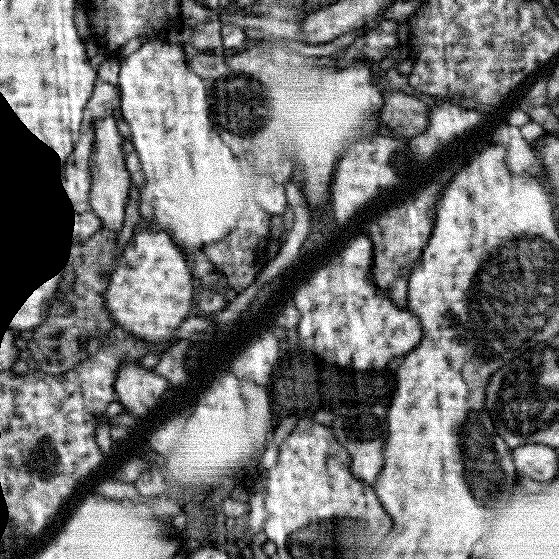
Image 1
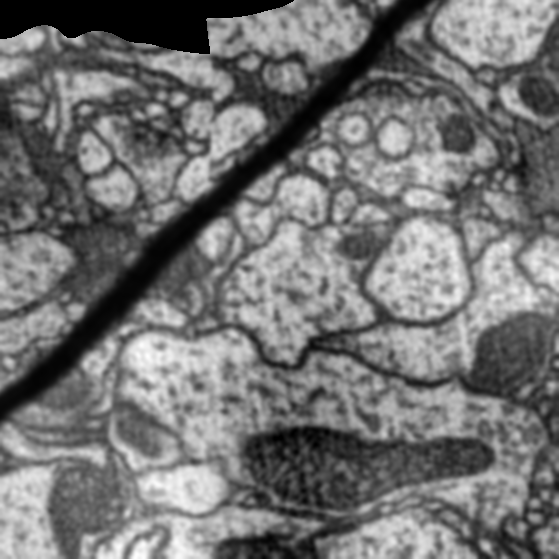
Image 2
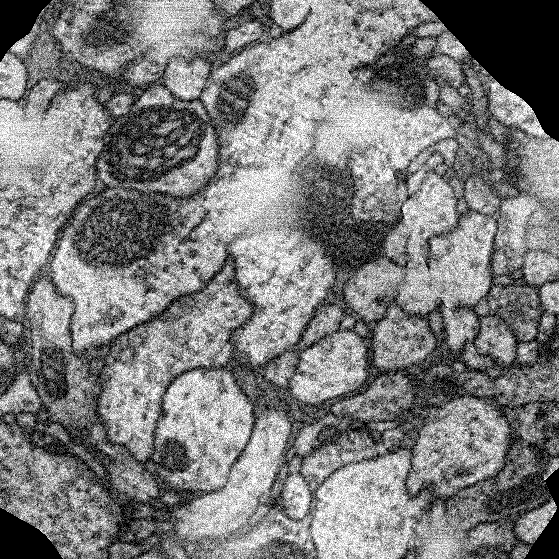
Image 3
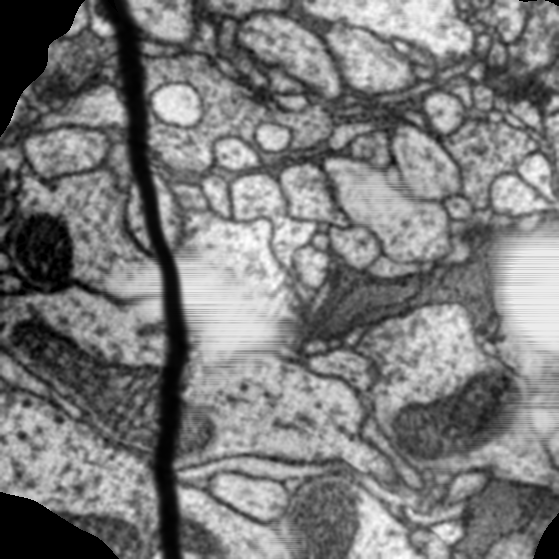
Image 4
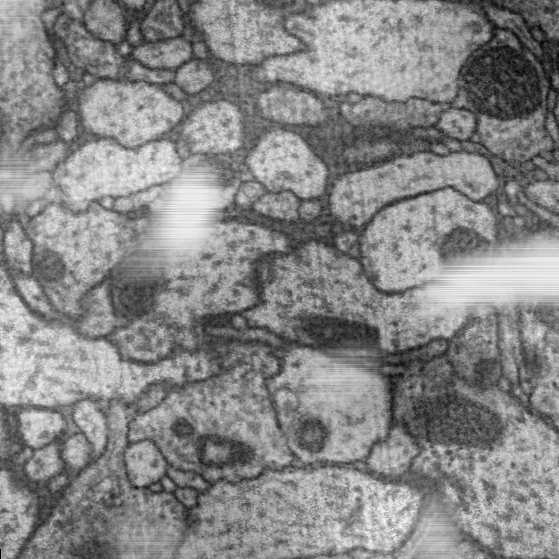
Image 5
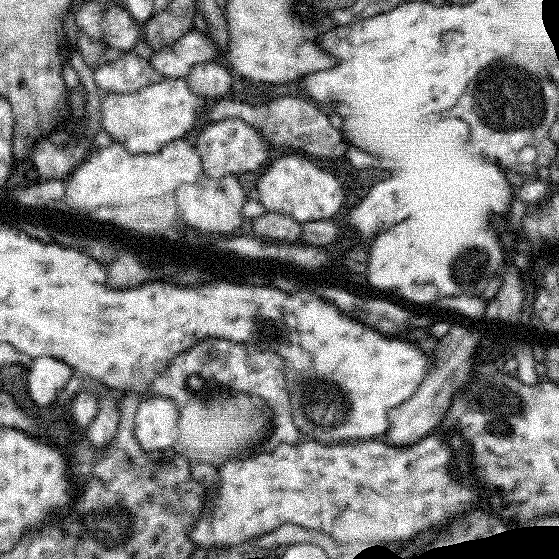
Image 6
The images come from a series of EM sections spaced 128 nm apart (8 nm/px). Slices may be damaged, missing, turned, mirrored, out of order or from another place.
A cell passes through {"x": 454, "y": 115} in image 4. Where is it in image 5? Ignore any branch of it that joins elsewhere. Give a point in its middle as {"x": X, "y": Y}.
{"x": 195, "y": 76}

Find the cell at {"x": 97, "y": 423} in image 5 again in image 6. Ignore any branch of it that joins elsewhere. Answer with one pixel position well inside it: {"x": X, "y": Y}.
{"x": 101, "y": 432}

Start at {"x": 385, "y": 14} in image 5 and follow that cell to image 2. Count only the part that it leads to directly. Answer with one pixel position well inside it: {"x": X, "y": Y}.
{"x": 504, "y": 24}

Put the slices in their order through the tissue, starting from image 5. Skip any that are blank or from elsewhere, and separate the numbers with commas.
5, 6, 3, 1, 4, 2

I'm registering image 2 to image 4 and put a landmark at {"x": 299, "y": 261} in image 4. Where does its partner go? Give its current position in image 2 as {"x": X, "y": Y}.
{"x": 228, "y": 238}

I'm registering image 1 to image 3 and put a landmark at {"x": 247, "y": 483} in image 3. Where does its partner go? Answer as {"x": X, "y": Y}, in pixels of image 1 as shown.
{"x": 318, "y": 174}

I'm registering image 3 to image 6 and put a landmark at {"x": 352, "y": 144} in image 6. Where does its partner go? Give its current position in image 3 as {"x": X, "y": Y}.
{"x": 343, "y": 433}

